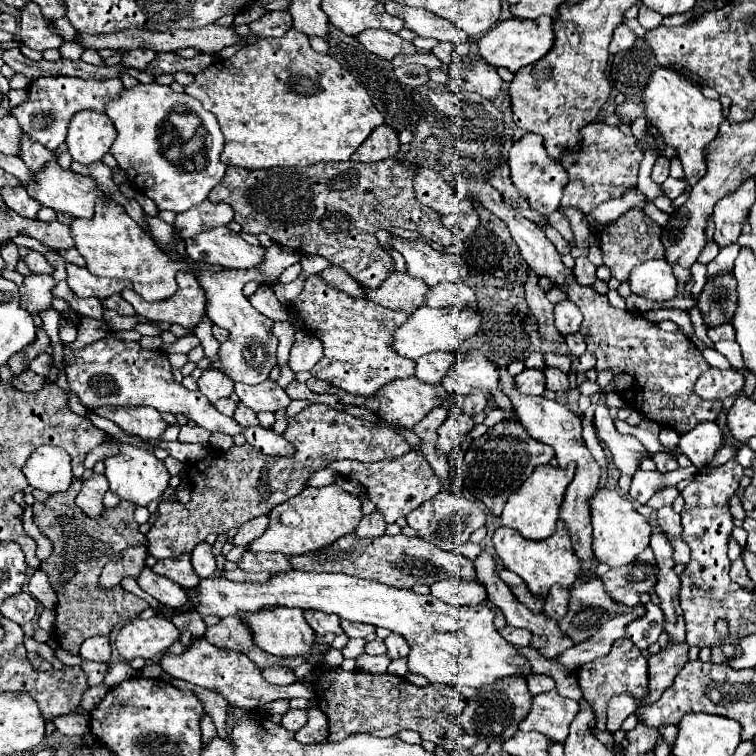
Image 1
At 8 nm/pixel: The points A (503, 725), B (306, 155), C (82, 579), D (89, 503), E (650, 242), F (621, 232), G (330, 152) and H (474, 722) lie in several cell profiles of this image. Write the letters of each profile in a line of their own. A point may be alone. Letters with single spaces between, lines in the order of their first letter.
A H
B G
C
D
E F

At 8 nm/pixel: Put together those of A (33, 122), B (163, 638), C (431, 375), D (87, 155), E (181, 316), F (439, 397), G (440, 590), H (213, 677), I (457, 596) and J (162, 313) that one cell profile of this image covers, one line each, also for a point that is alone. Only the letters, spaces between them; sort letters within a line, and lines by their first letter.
A
B
C
D
E J
F
G I
H

